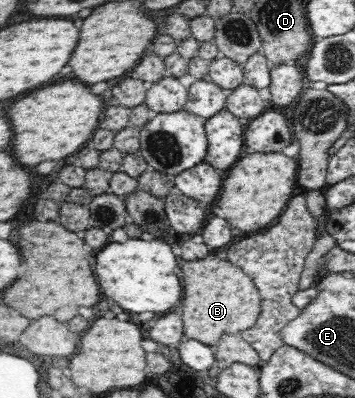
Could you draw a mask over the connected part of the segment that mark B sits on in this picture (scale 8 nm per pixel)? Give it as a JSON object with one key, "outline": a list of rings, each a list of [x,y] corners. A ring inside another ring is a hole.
{"outline":[[[209,254],[201,259],[189,259],[180,267],[183,295],[178,309],[181,311],[186,338],[193,338],[211,346],[223,333],[239,334],[251,325],[259,315],[259,290],[243,270],[233,265],[221,254]]]}

